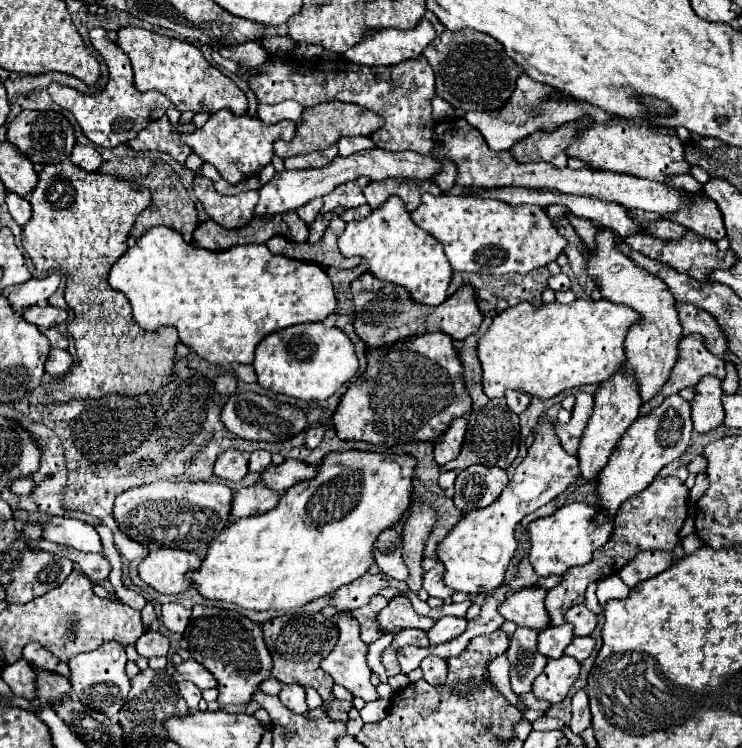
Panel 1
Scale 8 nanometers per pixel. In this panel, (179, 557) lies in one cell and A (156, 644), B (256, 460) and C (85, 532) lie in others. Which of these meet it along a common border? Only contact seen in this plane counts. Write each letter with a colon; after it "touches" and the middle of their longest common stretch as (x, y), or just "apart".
A: apart
B: apart
C: apart

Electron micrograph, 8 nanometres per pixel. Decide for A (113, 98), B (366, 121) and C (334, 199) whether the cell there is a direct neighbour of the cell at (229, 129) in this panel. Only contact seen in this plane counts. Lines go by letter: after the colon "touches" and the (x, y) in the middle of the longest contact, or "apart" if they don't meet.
A: apart
B: touches (284, 140)
C: apart

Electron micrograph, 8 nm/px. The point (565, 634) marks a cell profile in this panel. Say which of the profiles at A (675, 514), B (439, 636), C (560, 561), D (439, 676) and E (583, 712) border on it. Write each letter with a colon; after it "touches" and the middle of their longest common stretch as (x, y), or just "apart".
A: touches (556, 625)
B: apart
C: apart
D: apart
E: apart

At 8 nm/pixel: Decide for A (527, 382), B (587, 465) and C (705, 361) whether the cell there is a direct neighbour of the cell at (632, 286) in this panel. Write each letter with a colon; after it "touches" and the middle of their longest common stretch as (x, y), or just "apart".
A: touches (629, 328)
B: touches (634, 382)
C: touches (670, 373)

